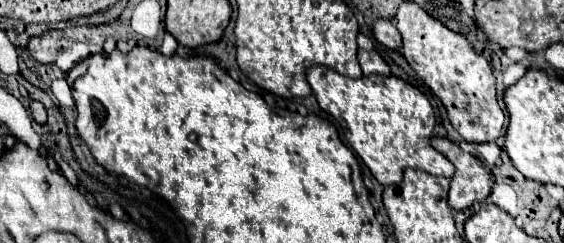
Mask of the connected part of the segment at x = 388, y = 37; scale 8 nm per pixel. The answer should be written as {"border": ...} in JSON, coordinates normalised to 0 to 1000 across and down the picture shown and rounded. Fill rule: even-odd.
{"border":[[[668,82],[661,99],[661,140],[665,140],[668,173],[676,173],[679,189],[686,189],[693,206],[711,206],[711,189],[715,189],[711,140],[693,82]]]}

